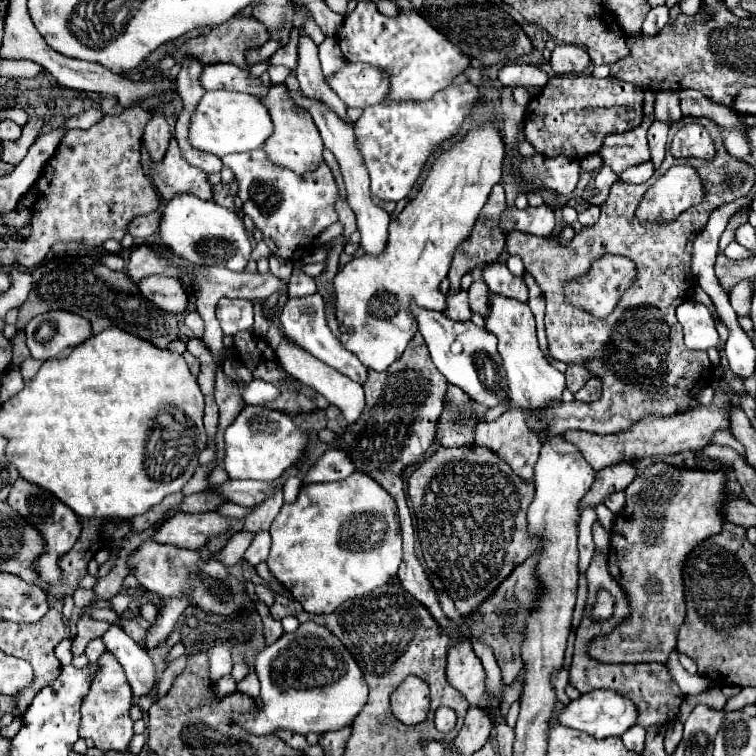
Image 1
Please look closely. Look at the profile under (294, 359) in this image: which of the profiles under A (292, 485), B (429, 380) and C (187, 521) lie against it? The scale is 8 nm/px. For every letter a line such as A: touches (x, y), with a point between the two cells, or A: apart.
A: apart
B: touches (363, 406)
C: apart

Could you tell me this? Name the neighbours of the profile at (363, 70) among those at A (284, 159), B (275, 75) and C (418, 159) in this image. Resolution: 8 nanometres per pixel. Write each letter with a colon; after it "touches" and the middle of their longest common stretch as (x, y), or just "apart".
A: apart
B: apart
C: touches (373, 104)

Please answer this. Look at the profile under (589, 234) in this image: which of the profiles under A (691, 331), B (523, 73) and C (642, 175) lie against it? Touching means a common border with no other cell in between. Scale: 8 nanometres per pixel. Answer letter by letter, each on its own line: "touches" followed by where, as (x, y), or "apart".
A: touches (682, 328)
B: apart
C: touches (637, 183)

